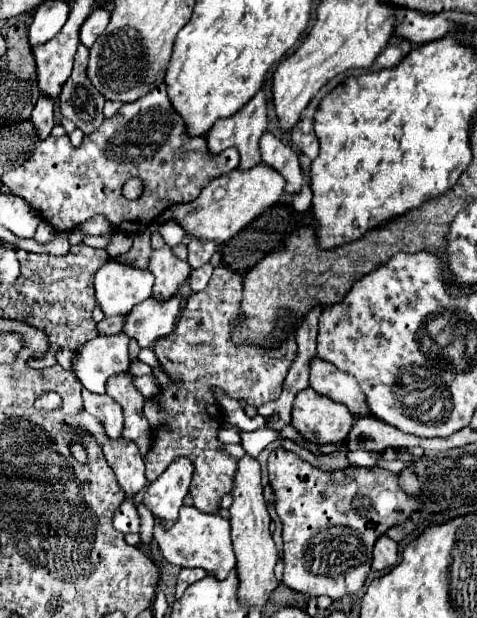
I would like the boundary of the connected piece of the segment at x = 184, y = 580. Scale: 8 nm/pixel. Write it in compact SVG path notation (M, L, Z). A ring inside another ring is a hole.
M182 568L180 570L180 576L178 576L178 584L176 584L176 598L184 596L184 590L190 584L202 580L204 576L206 576L206 570L200 570L200 568Z

